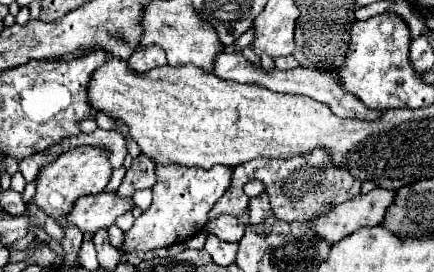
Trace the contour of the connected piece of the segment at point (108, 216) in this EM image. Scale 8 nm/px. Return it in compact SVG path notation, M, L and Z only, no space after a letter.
M100 192L78 198L66 218L82 232L98 232L102 228L112 226L118 216L130 212L132 208L132 198L120 198L116 192Z

